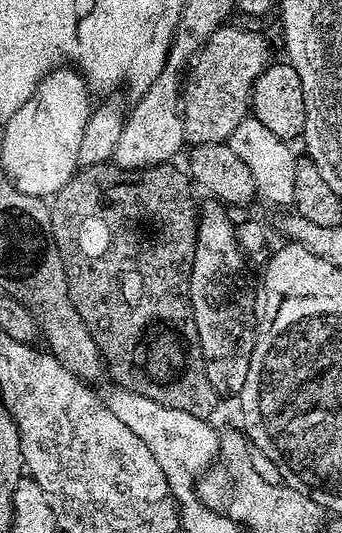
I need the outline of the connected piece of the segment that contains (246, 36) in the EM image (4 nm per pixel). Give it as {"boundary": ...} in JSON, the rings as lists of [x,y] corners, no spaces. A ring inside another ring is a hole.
{"boundary":[[[226,25],[215,29],[197,50],[183,79],[185,137],[190,144],[223,143],[235,133],[235,125],[251,111],[253,86],[271,62],[269,43],[257,31]]]}

